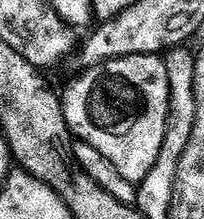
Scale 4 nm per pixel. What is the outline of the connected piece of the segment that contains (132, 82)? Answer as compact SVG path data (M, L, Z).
M137 54L136 56L129 57L115 57L112 60L106 60L103 63L97 63L91 68L80 71L80 76L72 82L67 88L67 93L62 93L61 99L63 101L63 117L67 123L67 131L72 137L75 136L83 144L88 144L93 151L99 156L104 156L109 163L115 167L115 172L123 180L128 180L129 183L135 184L134 186L142 185L143 180L153 170L156 162L158 162L160 153L160 141L155 141L167 126L167 114L171 110L171 99L173 93L171 90L171 83L167 74L167 61L162 55L146 56L145 54Z

